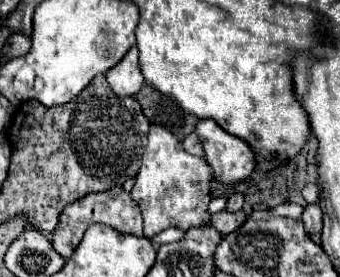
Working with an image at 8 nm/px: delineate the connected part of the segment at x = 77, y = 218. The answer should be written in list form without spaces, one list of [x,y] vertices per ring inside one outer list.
[[[115,187],[115,189],[103,191],[103,193],[89,193],[85,197],[73,201],[71,205],[67,205],[59,217],[59,225],[53,231],[53,247],[55,251],[59,251],[59,255],[63,259],[69,259],[71,253],[75,251],[75,247],[81,243],[83,233],[89,225],[95,223],[103,223],[113,227],[119,233],[131,233],[131,235],[143,235],[141,231],[141,213],[135,205],[135,201],[131,201],[131,195],[123,189],[123,187]]]

